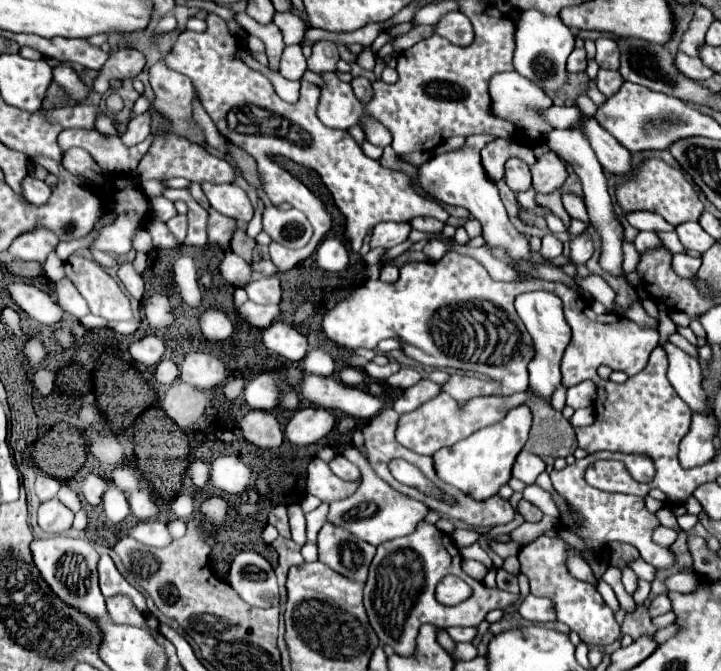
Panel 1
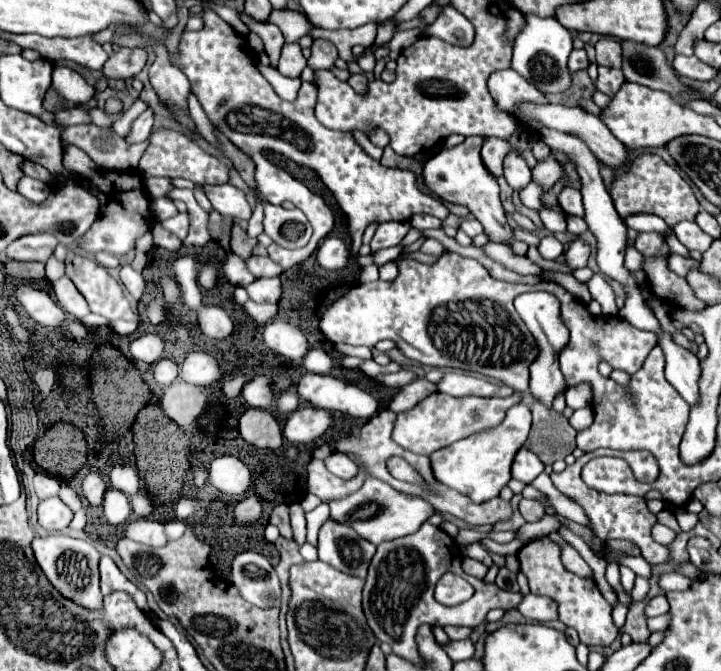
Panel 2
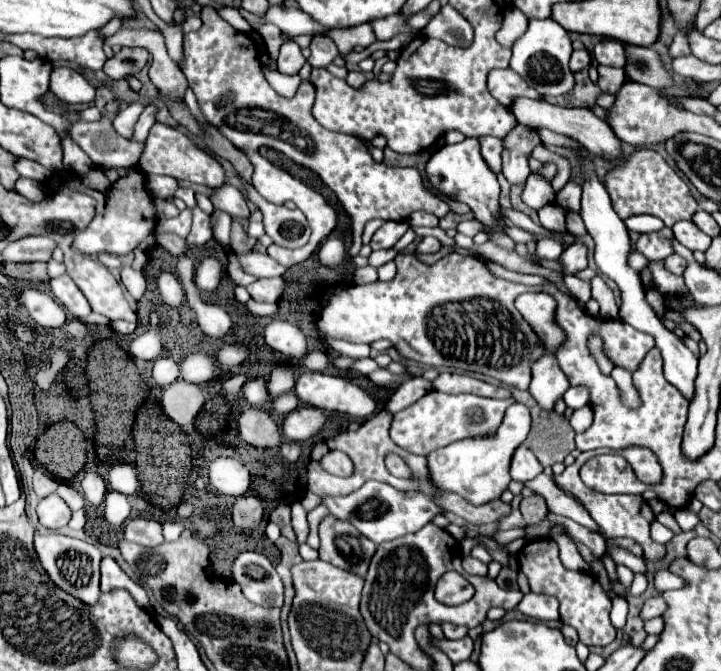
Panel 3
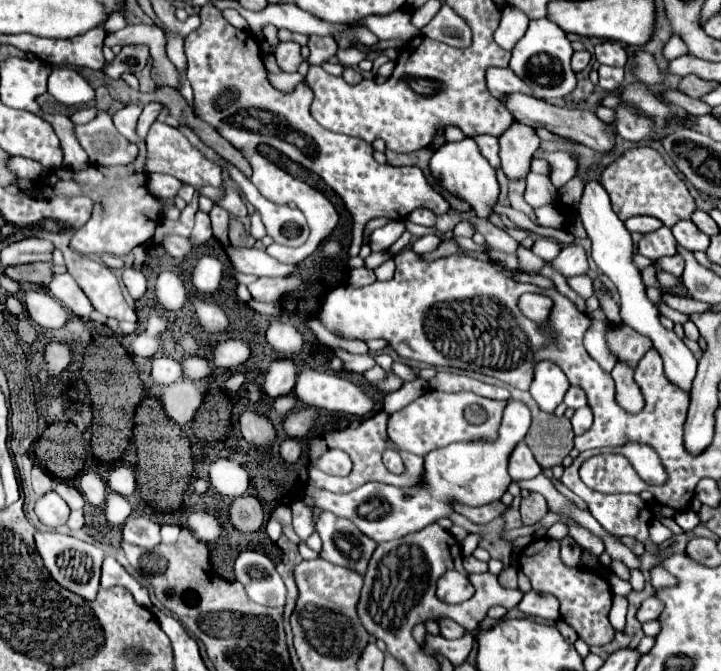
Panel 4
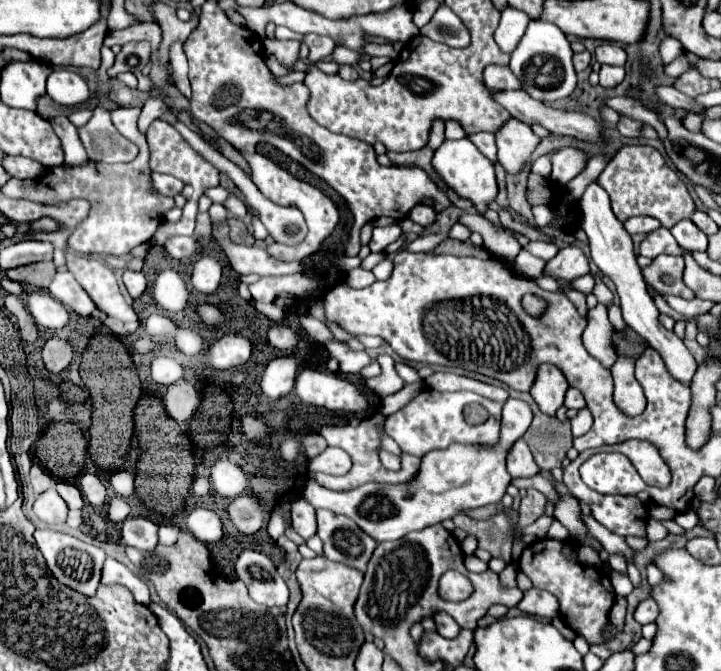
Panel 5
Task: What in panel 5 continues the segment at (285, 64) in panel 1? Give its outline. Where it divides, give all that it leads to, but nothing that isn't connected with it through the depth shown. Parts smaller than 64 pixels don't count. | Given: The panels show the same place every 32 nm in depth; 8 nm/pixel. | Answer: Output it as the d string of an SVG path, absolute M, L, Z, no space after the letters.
M272 38L272 40L266 40L266 44L264 44L264 52L274 54L286 66L292 66L298 60L298 48L300 48L298 40Z

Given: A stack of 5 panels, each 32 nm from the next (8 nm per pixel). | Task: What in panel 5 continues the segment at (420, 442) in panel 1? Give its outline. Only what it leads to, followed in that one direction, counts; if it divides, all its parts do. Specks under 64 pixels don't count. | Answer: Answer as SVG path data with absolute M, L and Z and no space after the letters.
M424 388L402 410L386 418L386 434L396 440L402 452L424 456L430 450L448 448L450 442L470 446L496 446L500 440L500 412L502 404L482 398L474 392L438 392Z

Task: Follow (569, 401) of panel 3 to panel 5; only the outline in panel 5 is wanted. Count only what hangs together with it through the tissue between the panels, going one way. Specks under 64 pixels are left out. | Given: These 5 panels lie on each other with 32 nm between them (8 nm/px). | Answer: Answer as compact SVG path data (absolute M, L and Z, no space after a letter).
M568 388L568 392L566 392L566 400L564 400L564 406L566 406L566 408L576 408L576 410L580 410L580 408L586 406L586 402L584 402L582 394L580 394L576 388Z

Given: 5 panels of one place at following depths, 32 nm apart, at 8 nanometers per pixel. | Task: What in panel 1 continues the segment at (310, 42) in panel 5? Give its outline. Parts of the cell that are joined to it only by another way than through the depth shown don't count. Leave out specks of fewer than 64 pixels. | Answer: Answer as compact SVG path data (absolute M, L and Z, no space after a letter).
M314 42L312 44L312 56L308 58L308 68L312 72L334 72L336 70L336 62L340 60L338 56L338 48L334 42Z

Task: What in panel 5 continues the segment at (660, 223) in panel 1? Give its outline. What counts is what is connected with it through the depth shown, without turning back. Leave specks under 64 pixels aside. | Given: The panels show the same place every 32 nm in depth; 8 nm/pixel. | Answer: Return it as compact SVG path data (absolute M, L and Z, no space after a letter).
M634 216L634 218L624 222L624 228L626 228L626 232L630 236L634 236L634 234L648 234L648 232L660 228L660 222L656 218L650 218L650 216Z

